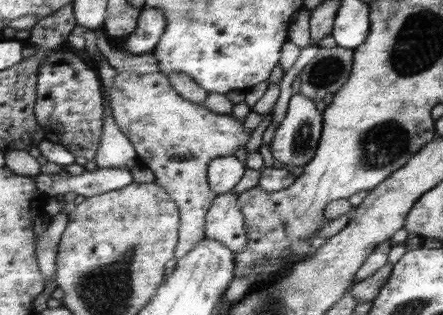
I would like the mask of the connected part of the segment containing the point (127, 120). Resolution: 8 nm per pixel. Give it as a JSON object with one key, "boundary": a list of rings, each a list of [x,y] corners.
{"boundary":[[[135,71],[119,72],[110,96],[117,125],[133,142],[143,166],[158,178],[156,183],[165,187],[180,207],[181,230],[176,252],[179,262],[206,238],[206,218],[218,197],[207,182],[209,164],[214,159],[235,154],[250,134],[245,134],[243,122],[237,122],[232,115],[213,113],[204,105],[183,98],[161,71],[144,75]]]}

